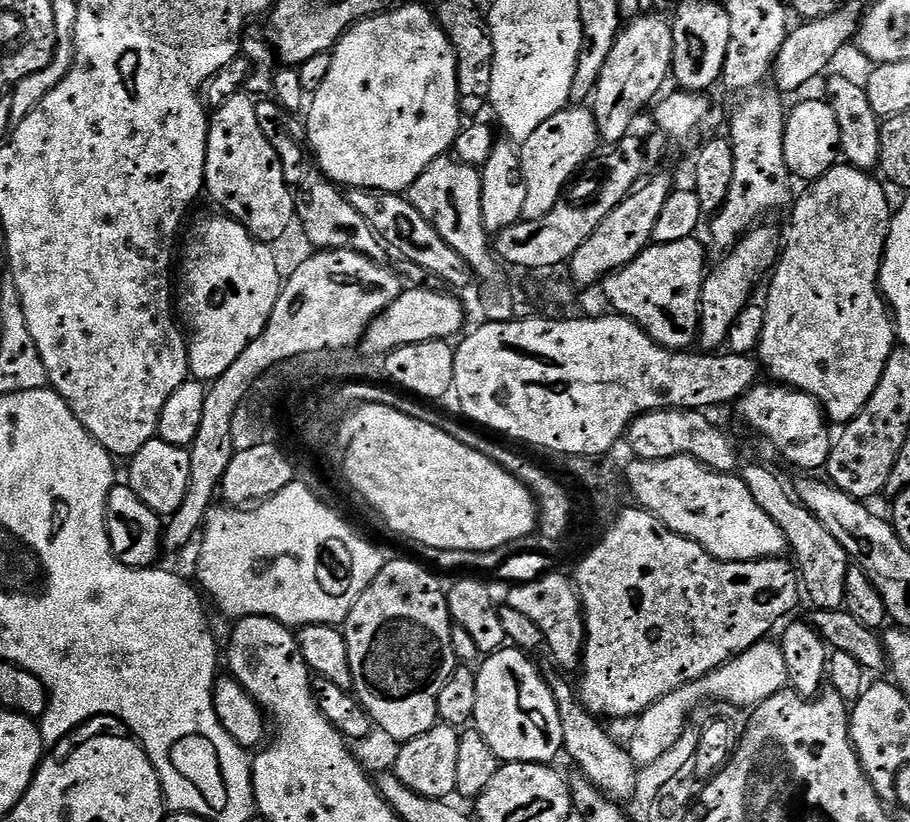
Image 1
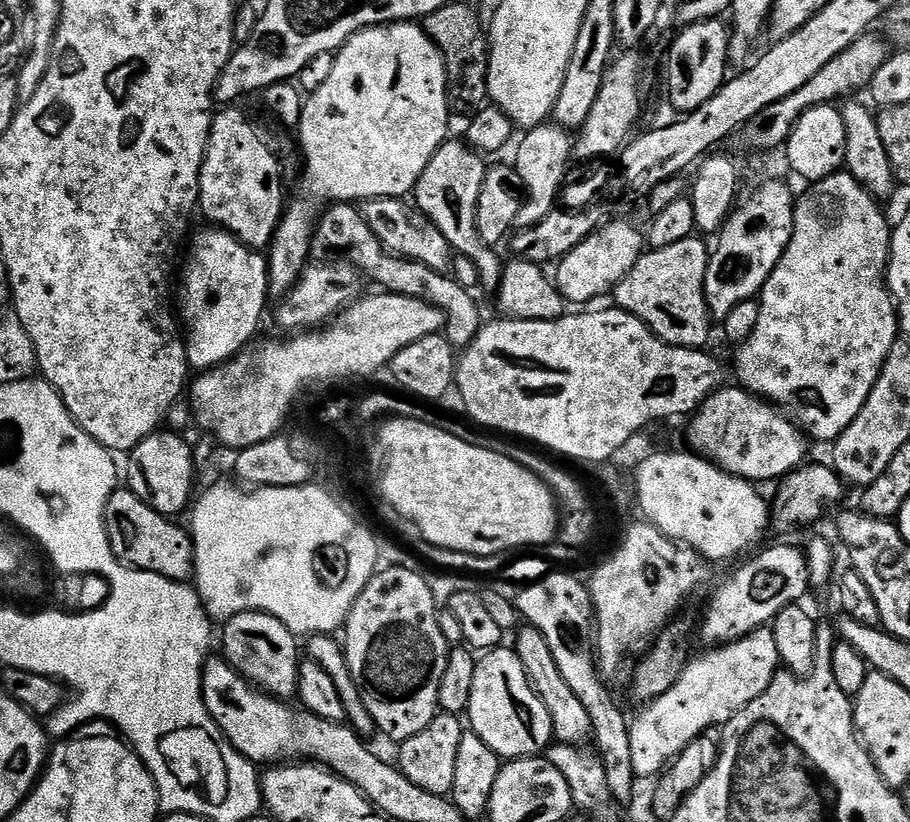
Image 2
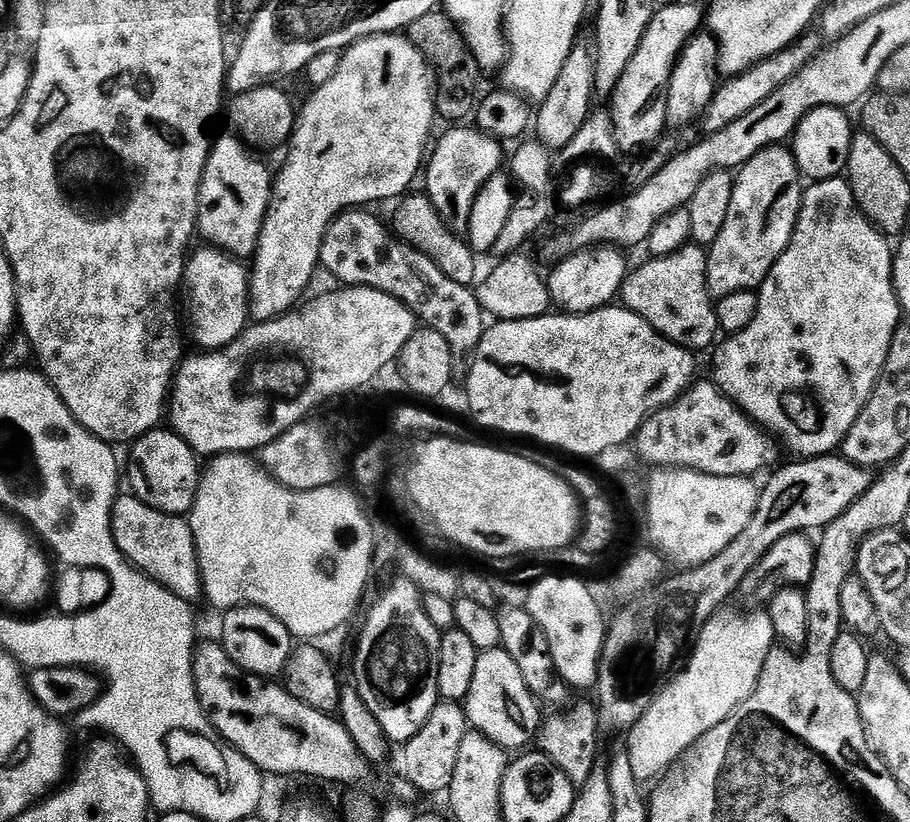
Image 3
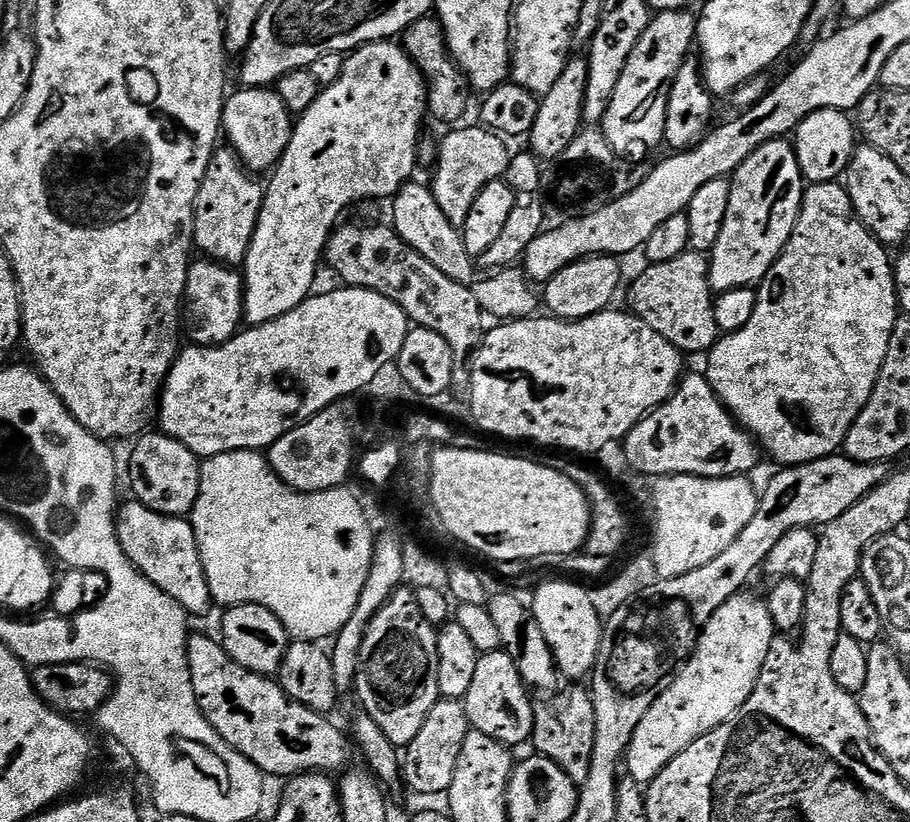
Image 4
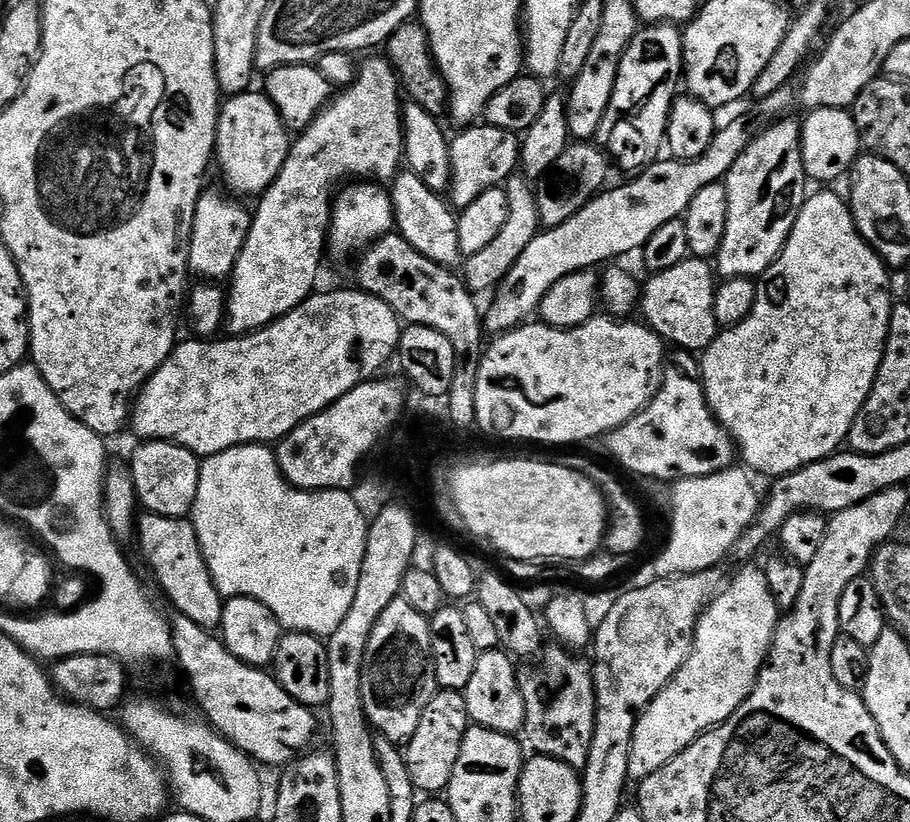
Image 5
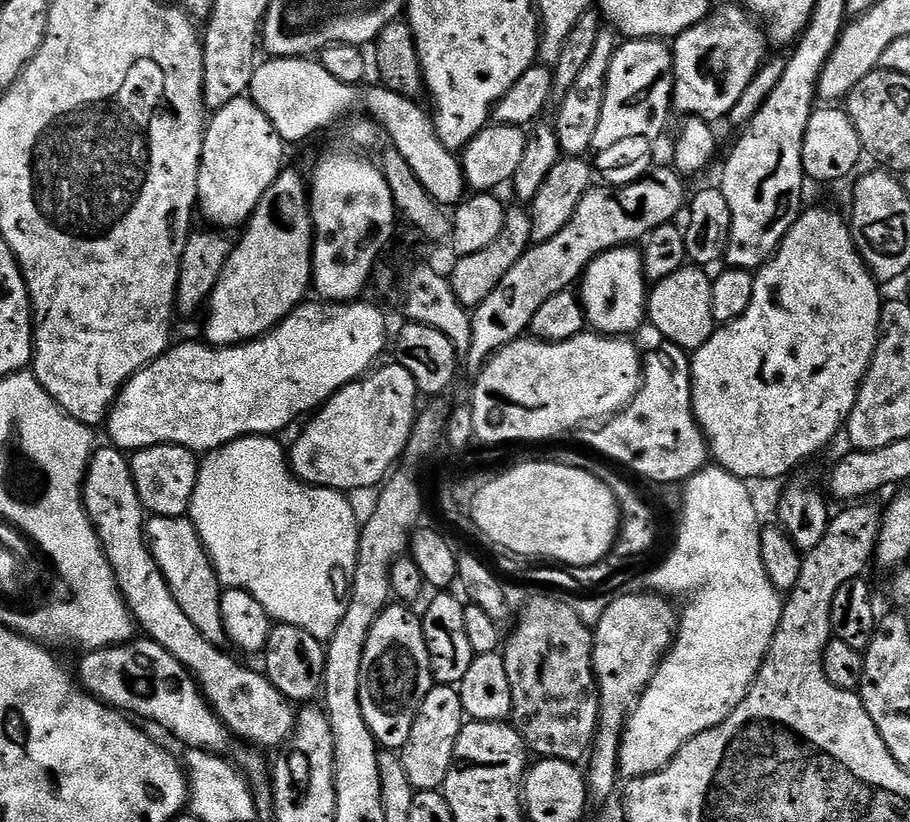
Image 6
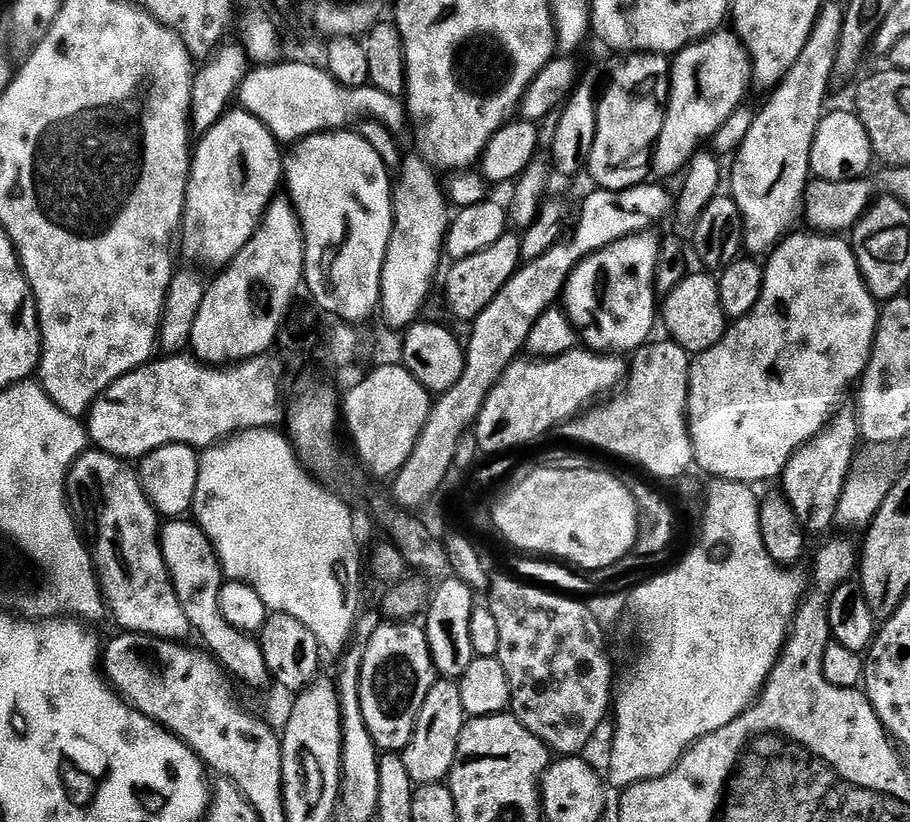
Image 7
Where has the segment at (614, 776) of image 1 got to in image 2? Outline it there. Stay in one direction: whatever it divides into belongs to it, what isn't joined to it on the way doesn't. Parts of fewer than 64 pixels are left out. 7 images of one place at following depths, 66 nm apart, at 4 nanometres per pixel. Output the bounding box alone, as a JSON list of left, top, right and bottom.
[514,626,592,745]

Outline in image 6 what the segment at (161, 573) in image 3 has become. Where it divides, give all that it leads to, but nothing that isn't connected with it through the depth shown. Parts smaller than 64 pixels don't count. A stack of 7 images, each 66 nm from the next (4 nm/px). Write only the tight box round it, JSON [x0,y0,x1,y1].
[146,516,226,646]

